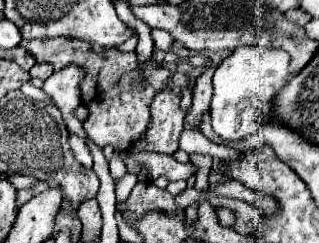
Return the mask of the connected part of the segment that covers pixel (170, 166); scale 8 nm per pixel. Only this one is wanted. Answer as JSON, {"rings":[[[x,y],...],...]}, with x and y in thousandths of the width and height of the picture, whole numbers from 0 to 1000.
{"rings":[[[379,621],[373,638],[404,687],[404,712],[436,720],[455,695],[473,737],[492,737],[492,728],[524,728],[530,745],[592,737],[618,704],[599,671],[561,671],[542,638],[524,638],[524,630]]]}

